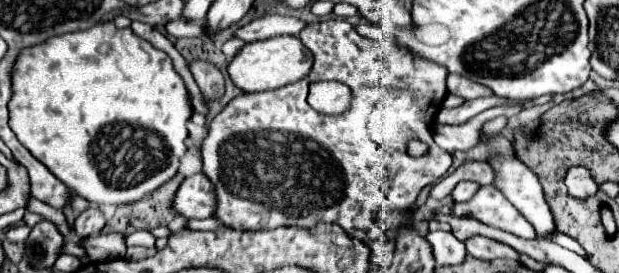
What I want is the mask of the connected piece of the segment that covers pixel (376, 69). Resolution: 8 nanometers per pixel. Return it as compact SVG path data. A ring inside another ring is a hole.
M329 19L309 23L299 37L315 55L315 65L305 79L273 91L241 93L209 123L209 133L201 143L201 157L203 173L211 179L213 193L217 197L213 217L227 227L249 231L275 229L283 225L313 227L319 221L327 221L337 223L349 237L363 243L375 241L385 233L375 221L377 211L405 209L413 205L421 189L437 183L451 167L451 155L433 141L431 123L425 119L435 117L435 105L441 105L445 99L447 71L435 63L401 51L393 41L391 31L381 25L359 24L355 31L353 25L343 19ZM311 81L345 83L351 89L351 109L341 115L317 113L307 103ZM411 139L427 143L429 155L421 159L409 157L407 143Z

